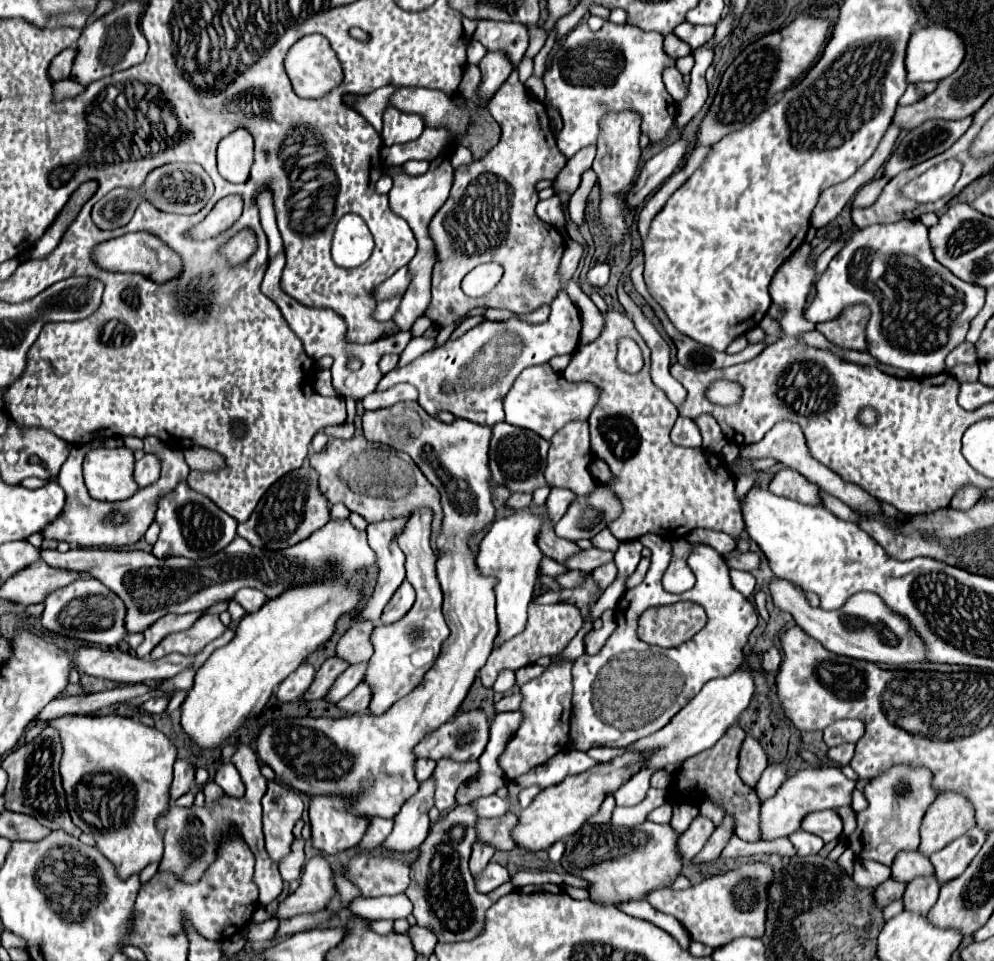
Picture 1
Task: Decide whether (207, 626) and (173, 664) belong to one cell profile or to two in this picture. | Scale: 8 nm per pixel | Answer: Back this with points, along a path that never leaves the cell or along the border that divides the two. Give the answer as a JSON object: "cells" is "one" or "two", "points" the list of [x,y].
{"cells":"two","points":[[149,657],[151,660],[158,660],[172,653],[187,656],[197,655],[208,643],[223,635],[226,628]]}

